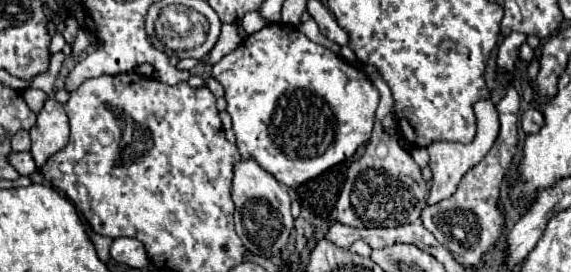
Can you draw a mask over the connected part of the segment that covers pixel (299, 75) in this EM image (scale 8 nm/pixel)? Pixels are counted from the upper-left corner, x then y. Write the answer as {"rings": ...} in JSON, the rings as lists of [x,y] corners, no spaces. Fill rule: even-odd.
{"rings":[[[273,23],[247,35],[235,51],[213,65],[213,77],[225,87],[227,113],[233,121],[241,159],[255,159],[287,187],[299,187],[341,161],[351,159],[357,147],[371,137],[379,105],[377,87],[361,69],[349,65],[333,51],[311,43],[297,27]]]}

